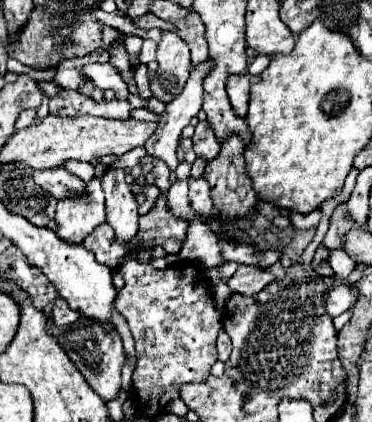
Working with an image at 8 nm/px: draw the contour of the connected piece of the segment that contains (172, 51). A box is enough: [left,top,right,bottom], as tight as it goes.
[151,31,191,103]

